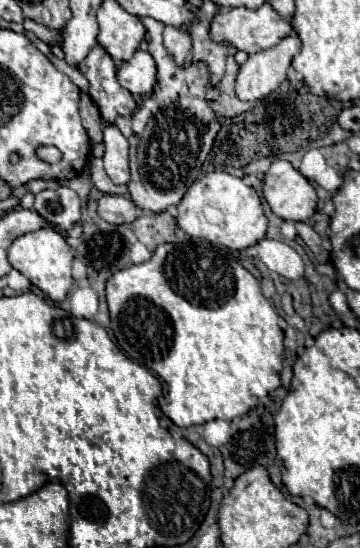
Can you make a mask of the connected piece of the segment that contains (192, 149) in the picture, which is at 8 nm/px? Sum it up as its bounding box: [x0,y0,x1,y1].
[129,18,219,212]

